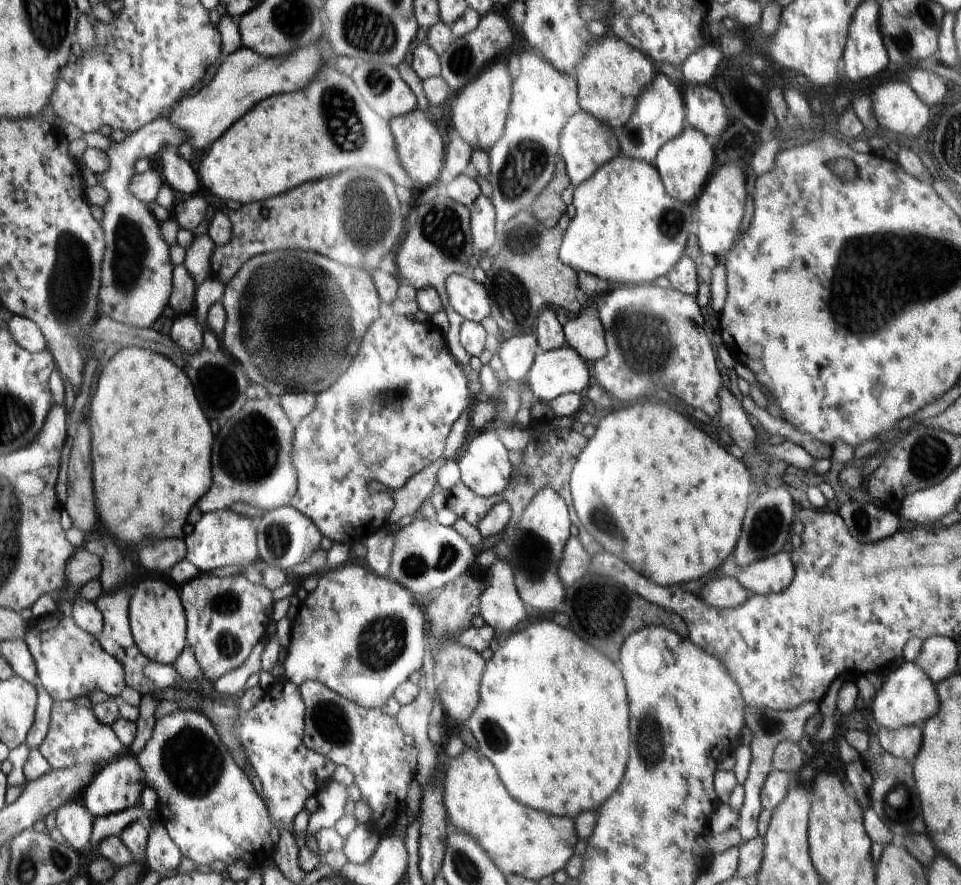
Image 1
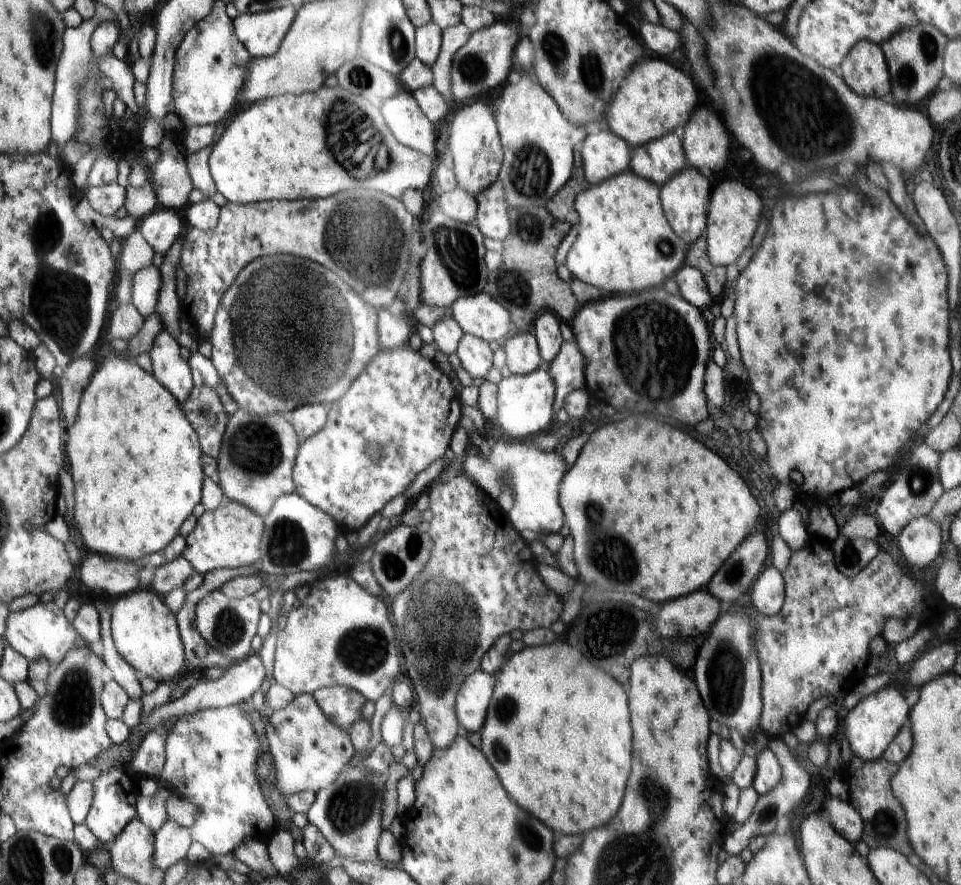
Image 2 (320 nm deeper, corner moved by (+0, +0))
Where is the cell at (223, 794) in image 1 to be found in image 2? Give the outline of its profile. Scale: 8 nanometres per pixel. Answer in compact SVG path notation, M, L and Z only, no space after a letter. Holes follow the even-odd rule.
M240 703L229 707L197 710L193 715L180 717L174 722L174 724L170 725L168 729L165 740L165 763L162 772L159 774L158 781L162 782L162 784L164 784L164 786L172 792L172 794L188 798L191 802L196 804L200 812L200 817L198 817L196 823L189 828L191 837L193 838L192 842L200 842L200 844L202 844L202 846L204 846L204 848L206 848L212 856L216 857L219 854L220 856L224 856L224 854L228 854L228 852L234 852L234 850L236 850L236 848L238 848L238 846L240 846L246 839L255 838L256 840L266 843L269 840L269 836L273 832L273 828L275 826L275 816L272 814L272 811L264 798L262 789L258 784L258 777L256 774L258 755L260 755L260 742L258 742L258 739L259 738L256 738L256 734L254 734L252 722L250 722L250 714L248 714L248 712L240 706Z

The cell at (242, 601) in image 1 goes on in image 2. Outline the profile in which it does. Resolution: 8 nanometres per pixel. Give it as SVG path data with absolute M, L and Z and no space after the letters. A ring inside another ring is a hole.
M220 590L209 592L198 601L194 610L194 620L202 638L222 655L241 661L250 654L250 640L256 636L256 624L260 618L258 599L250 595L241 599L226 596Z

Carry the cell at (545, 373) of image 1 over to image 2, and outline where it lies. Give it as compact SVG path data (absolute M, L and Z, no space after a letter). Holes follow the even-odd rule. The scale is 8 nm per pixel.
M545 365L525 375L510 375L497 384L497 411L494 424L506 436L522 442L546 432L552 418L556 384Z

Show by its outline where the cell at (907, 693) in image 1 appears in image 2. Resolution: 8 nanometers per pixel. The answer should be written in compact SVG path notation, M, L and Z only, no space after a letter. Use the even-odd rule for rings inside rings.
M884 687L866 696L849 710L844 722L844 736L853 756L863 761L875 761L884 756L886 747L899 734L912 712L904 697L894 687Z

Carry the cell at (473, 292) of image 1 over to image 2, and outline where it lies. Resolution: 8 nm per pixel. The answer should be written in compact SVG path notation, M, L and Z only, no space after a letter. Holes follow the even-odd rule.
M487 293L462 297L450 306L450 312L464 333L480 337L487 343L500 342L510 332L513 321L510 313Z

